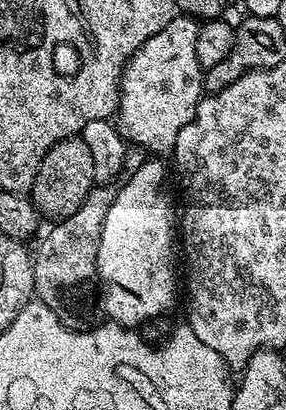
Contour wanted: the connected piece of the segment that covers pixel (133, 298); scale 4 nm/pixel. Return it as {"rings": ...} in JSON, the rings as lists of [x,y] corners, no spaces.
{"rings":[[[148,160],[131,180],[120,183],[107,220],[103,220],[103,232],[97,245],[97,277],[100,293],[105,293],[105,310],[114,323],[126,328],[140,327],[140,322],[149,322],[167,313],[177,298],[179,254],[173,251],[175,210],[173,214],[173,198],[165,191],[165,166],[161,162],[164,161]]]}

